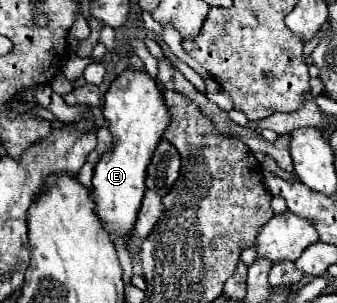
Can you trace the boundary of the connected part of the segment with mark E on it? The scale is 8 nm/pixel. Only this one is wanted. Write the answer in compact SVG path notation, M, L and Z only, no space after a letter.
M135 69L123 71L111 83L103 101L103 115L105 119L109 119L113 147L95 165L95 173L93 173L95 213L99 213L99 219L109 233L117 231L119 235L129 237L145 193L147 165L153 157L153 151L159 145L163 129L171 121L171 115L165 107L163 93L159 91L155 79L147 71L135 71Z

